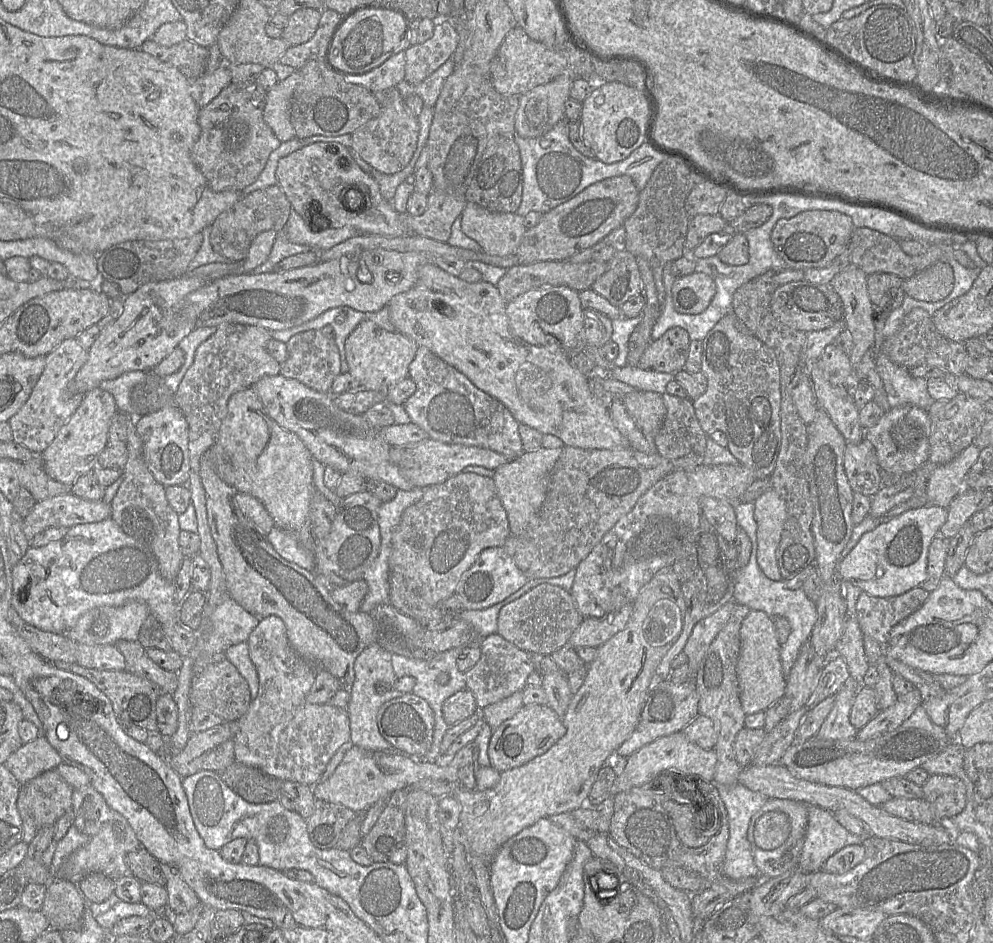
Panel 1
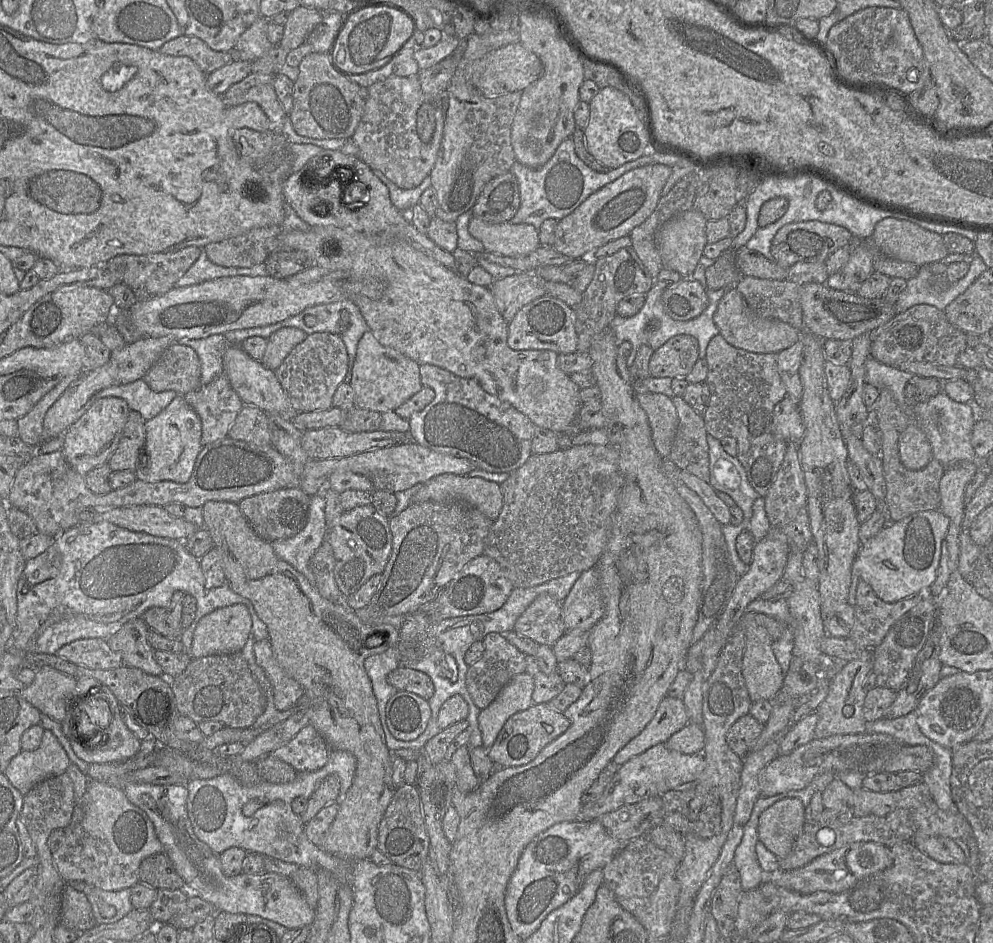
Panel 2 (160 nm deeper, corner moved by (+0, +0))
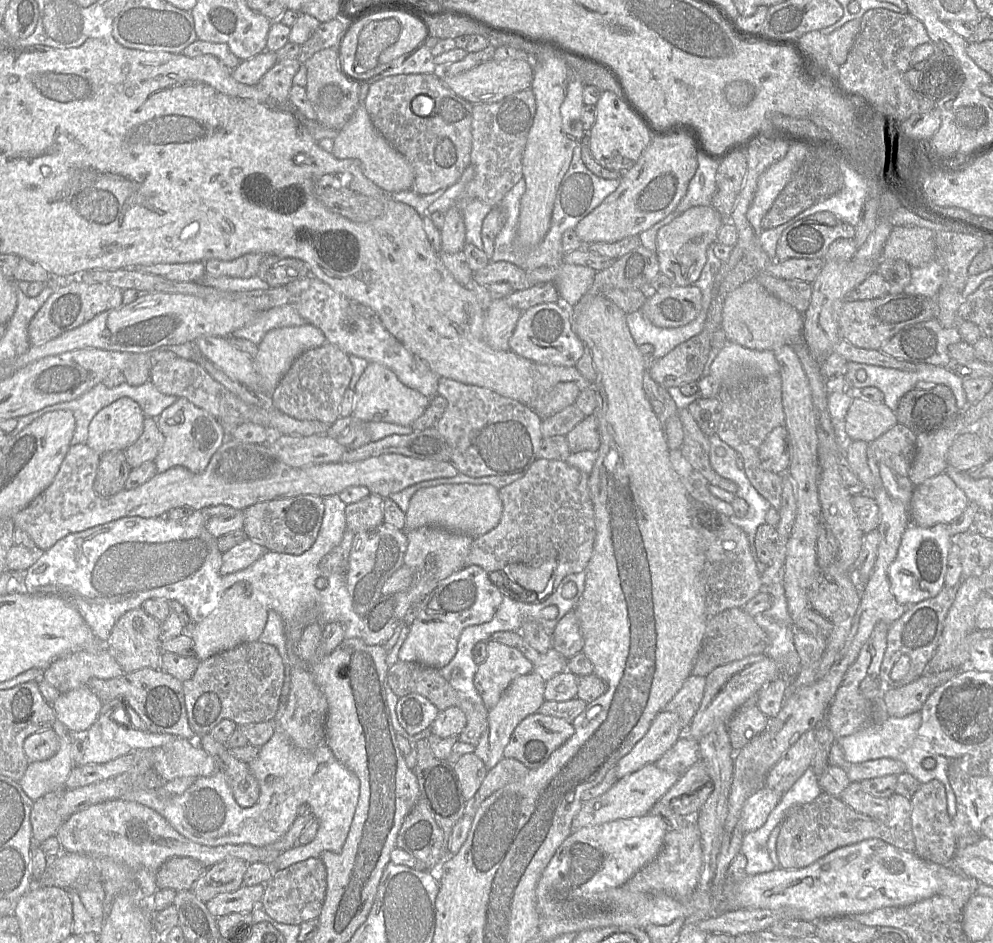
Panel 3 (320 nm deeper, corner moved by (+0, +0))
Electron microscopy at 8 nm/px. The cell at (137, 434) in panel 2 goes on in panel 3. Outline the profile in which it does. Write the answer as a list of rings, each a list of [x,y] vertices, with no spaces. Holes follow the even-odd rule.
[[[145,417],[141,436],[124,451],[126,461],[131,468],[137,468],[146,462],[154,461],[163,444],[164,436],[156,420]]]

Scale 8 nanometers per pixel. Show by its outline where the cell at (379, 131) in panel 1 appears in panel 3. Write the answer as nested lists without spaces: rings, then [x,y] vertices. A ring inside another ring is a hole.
[[[398,74],[383,77],[369,86],[368,94],[362,103],[376,130],[411,165],[415,175],[411,191],[426,195],[440,189],[447,189],[460,179],[470,164],[474,104],[456,95],[437,74]],[[418,95],[427,95],[434,100],[434,109],[427,117],[420,117],[411,109],[411,102]]]

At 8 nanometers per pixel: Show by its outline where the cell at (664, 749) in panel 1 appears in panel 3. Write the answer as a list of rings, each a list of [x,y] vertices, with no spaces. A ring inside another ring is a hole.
[[[651,763],[641,769],[618,779],[604,794],[582,803],[581,810],[574,817],[571,831],[584,827],[600,825],[618,819],[644,816],[649,813],[653,805],[675,784],[679,775],[664,771]]]

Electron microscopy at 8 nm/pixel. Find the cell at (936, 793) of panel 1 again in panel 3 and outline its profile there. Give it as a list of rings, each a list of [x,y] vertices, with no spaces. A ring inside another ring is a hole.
[[[823,792],[813,802],[793,807],[782,821],[777,837],[776,855],[779,867],[783,869],[804,868],[837,848],[873,838],[883,840],[897,848],[914,852],[915,840],[911,825],[911,799],[894,793],[889,797],[888,806],[889,812],[887,817],[880,820],[866,814],[858,813],[840,798]]]

